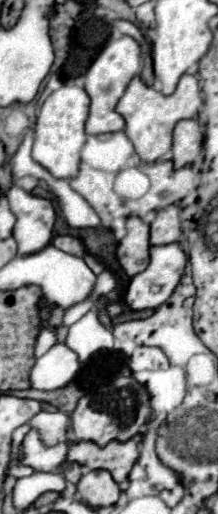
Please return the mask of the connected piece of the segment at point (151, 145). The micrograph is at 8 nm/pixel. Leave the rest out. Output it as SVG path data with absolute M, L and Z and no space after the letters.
M184 74L180 78L176 90L170 96L156 92L152 86L146 86L140 80L140 76L134 76L130 80L124 96L118 102L116 112L126 120L124 132L130 138L130 142L134 144L134 150L140 156L140 160L154 162L172 148L172 130L174 130L176 122L184 120L184 118L196 118L200 104L202 104L200 84L198 84L196 76Z

